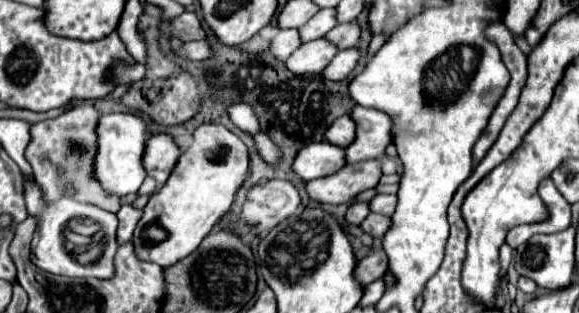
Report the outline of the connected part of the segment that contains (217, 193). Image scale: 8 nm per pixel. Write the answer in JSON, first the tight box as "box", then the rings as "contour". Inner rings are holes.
{"box":[133,124,249,268],"contour":[[[203,124],[195,130],[195,142],[191,148],[187,148],[181,154],[181,162],[177,162],[173,174],[169,180],[149,198],[147,206],[143,208],[143,218],[137,224],[137,230],[133,234],[135,254],[141,260],[155,262],[161,268],[173,266],[175,262],[183,260],[191,252],[195,252],[201,244],[201,240],[213,230],[213,226],[231,210],[231,204],[235,200],[237,190],[243,186],[245,178],[249,174],[249,152],[247,146],[239,136],[229,132],[221,124]]]}

